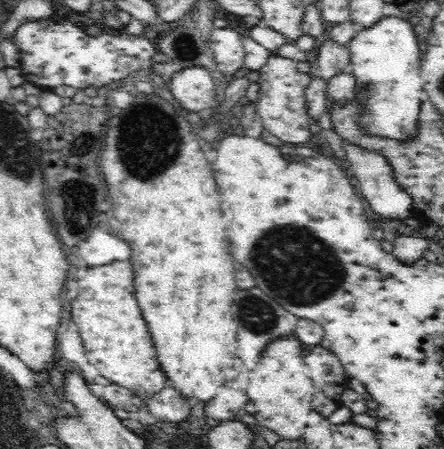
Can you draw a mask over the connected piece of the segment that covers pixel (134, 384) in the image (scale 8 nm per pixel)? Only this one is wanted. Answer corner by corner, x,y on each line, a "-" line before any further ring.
112,261
110,264
102,265
102,267
90,267
82,279
75,279
78,283
78,295
71,303
70,318
77,325
80,337
83,341
85,357
98,370
102,377
109,379
112,384
118,384
132,393
140,396
140,399
146,401
154,392
159,392
166,385
164,383
164,375
160,375
160,367
156,367
156,359
152,359
152,339
148,339
148,331
144,331
144,319
140,319
140,309
136,307
136,299
132,295
132,267
128,267
128,261

